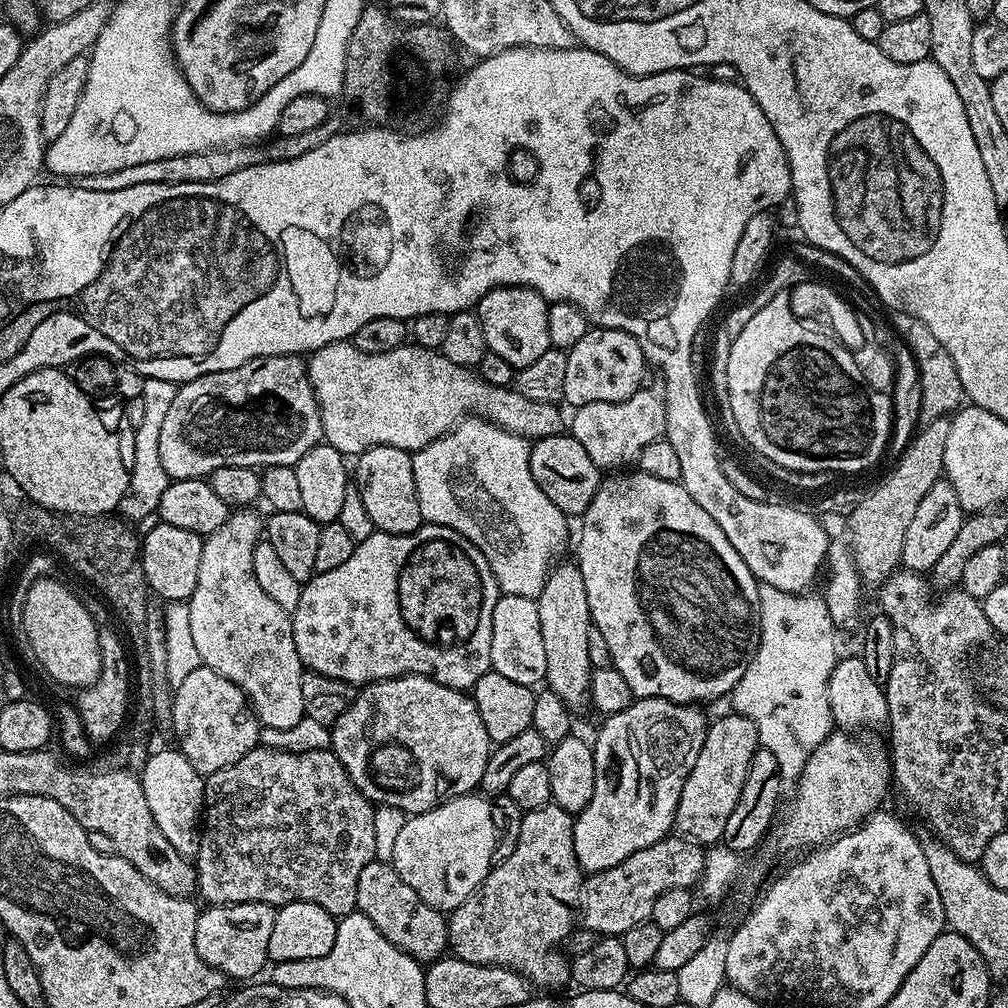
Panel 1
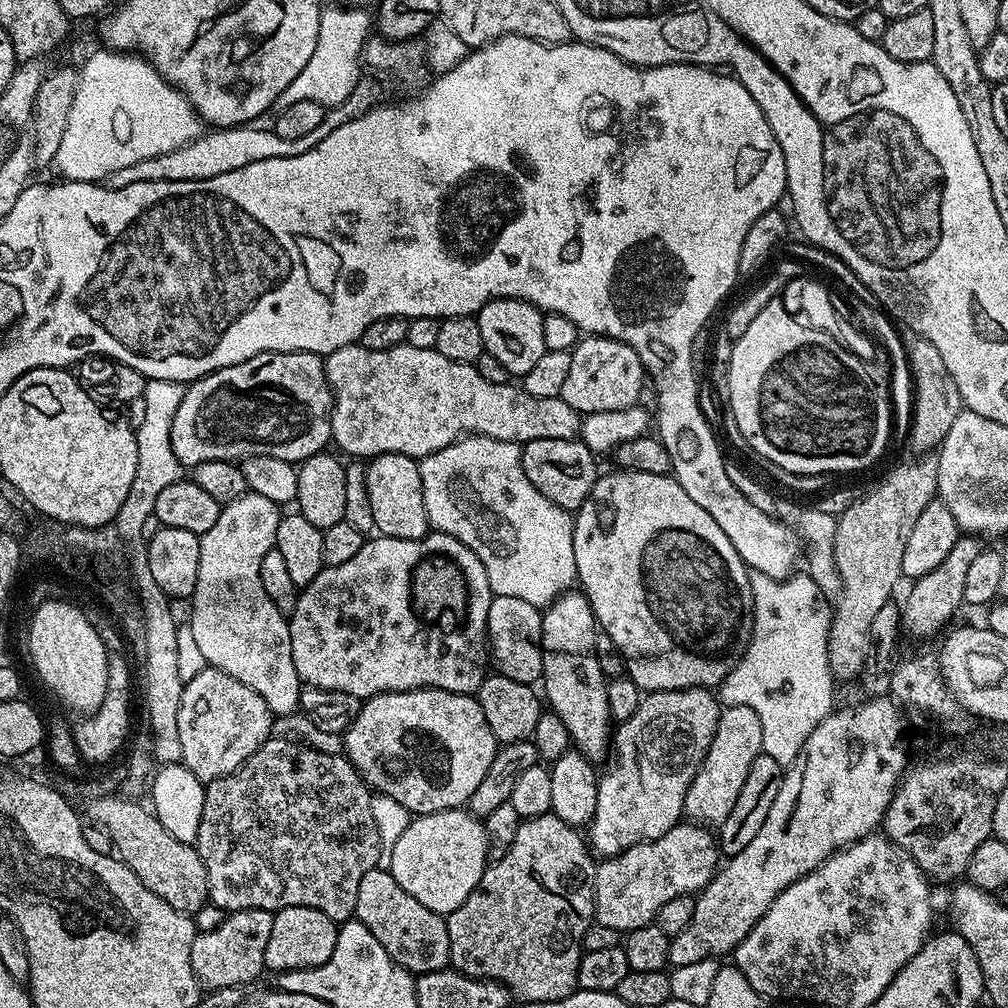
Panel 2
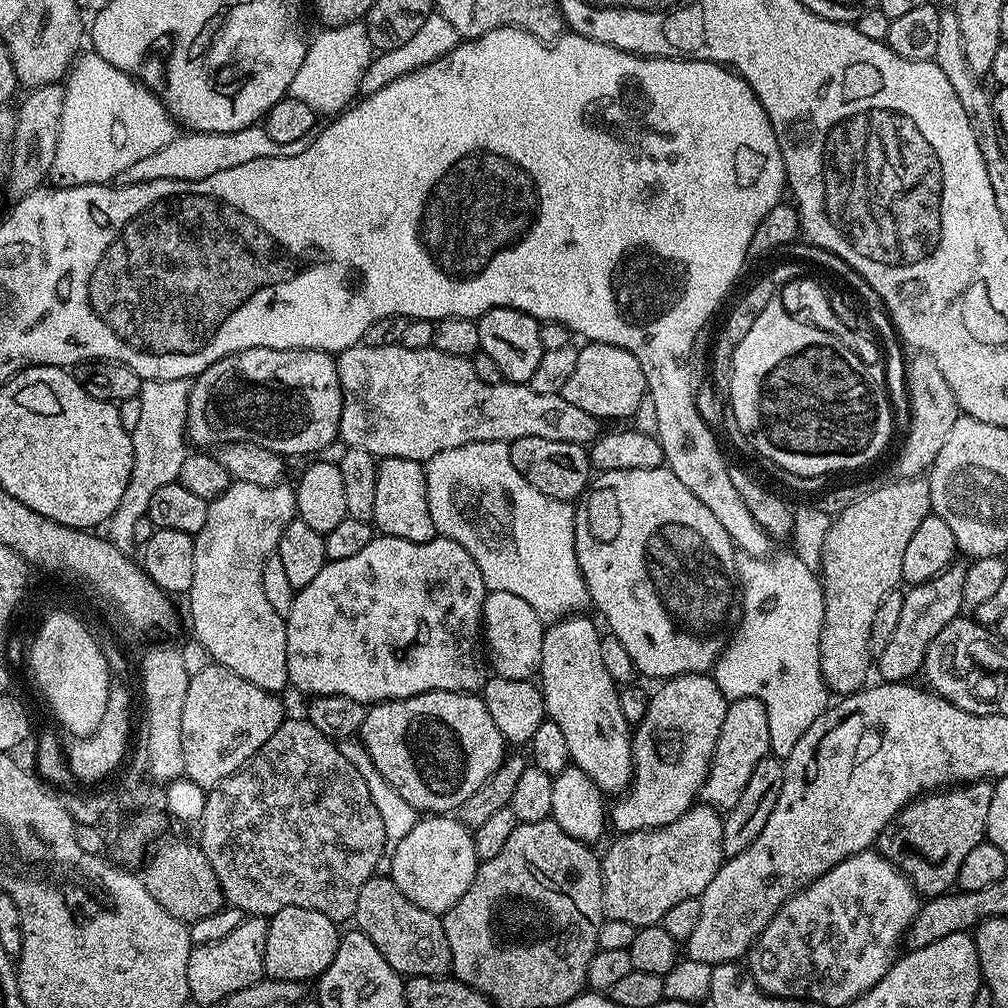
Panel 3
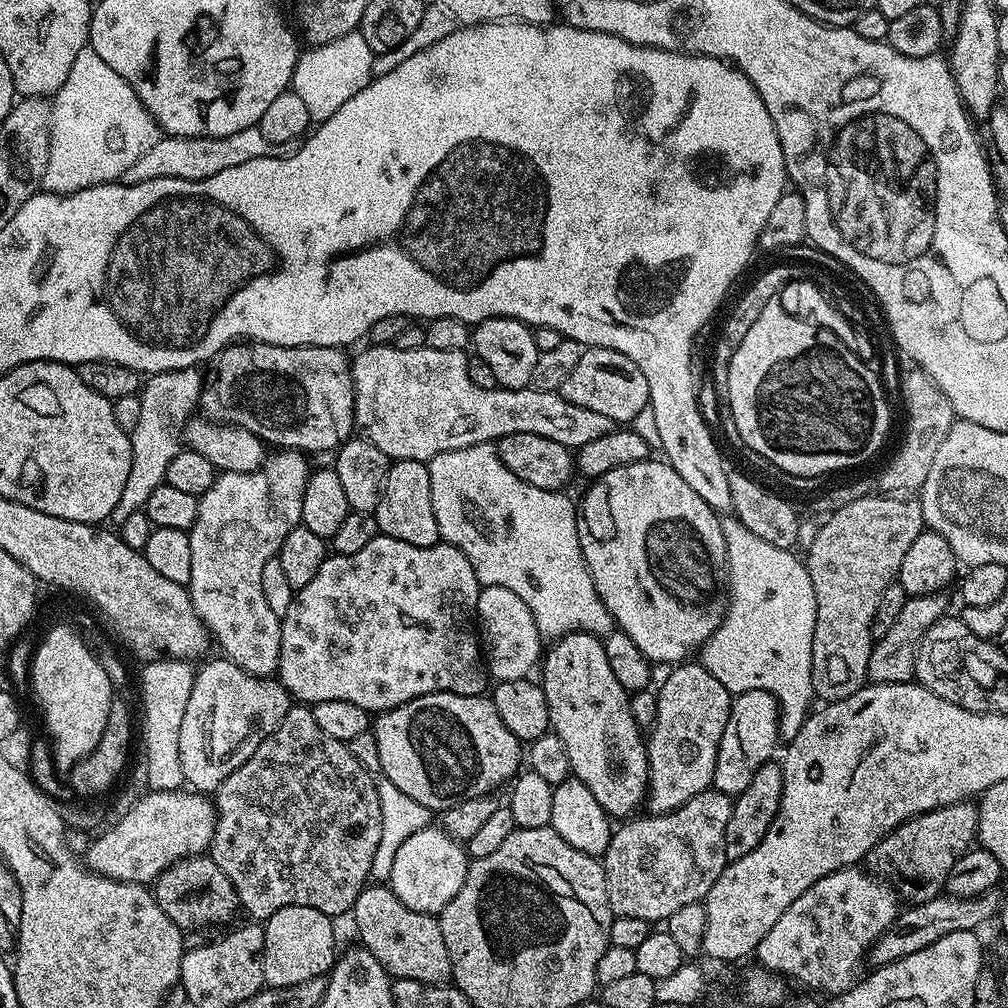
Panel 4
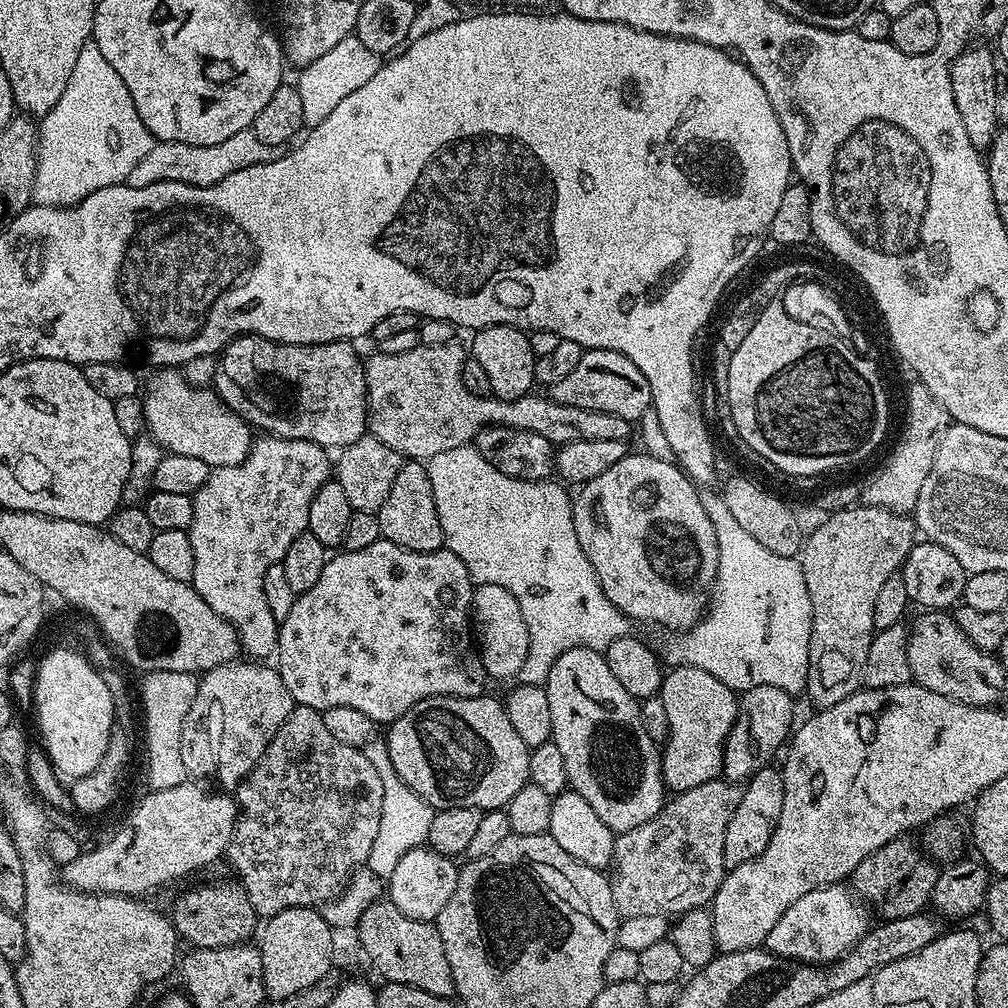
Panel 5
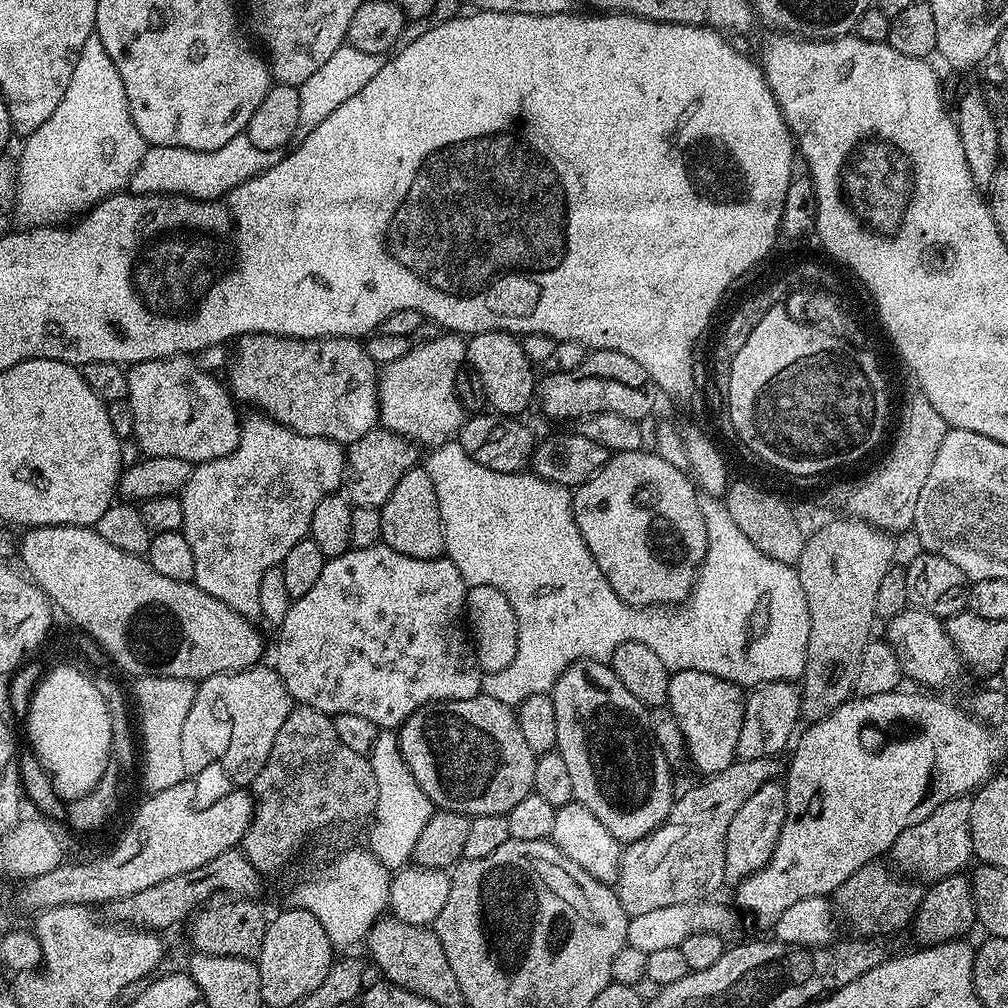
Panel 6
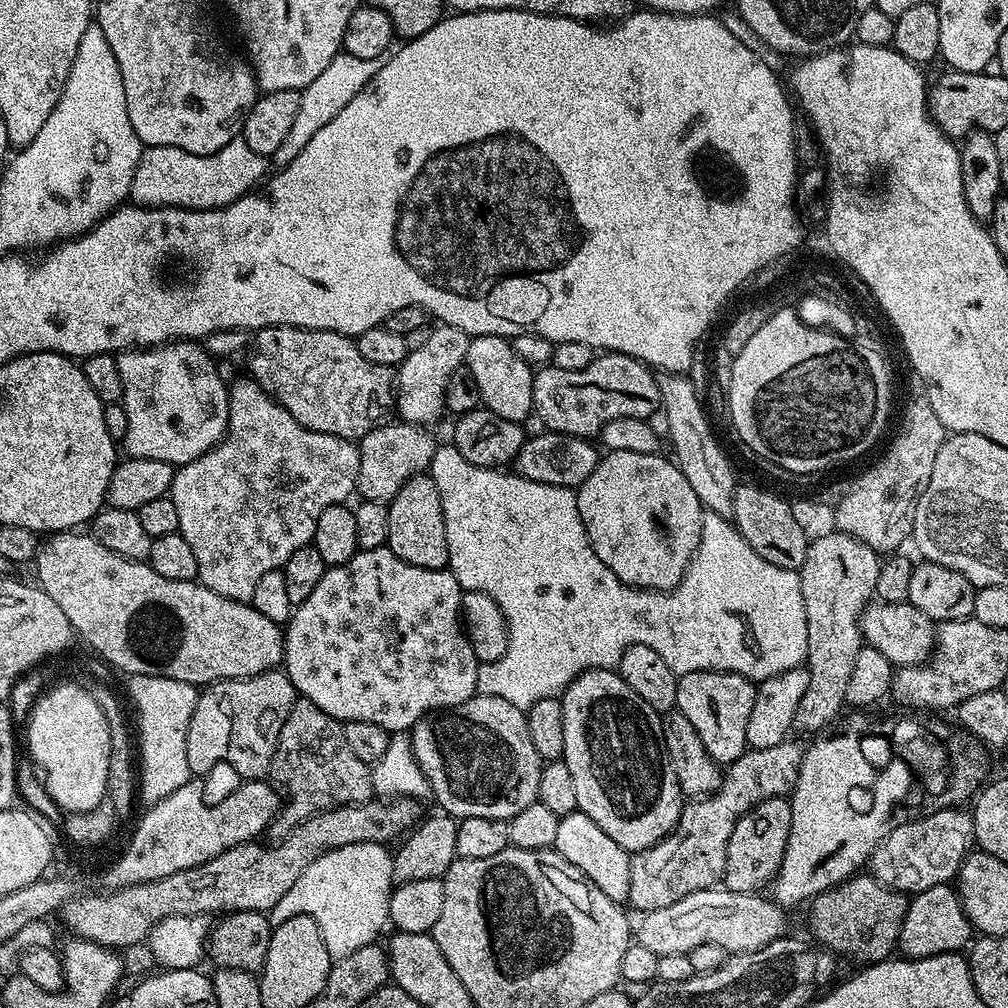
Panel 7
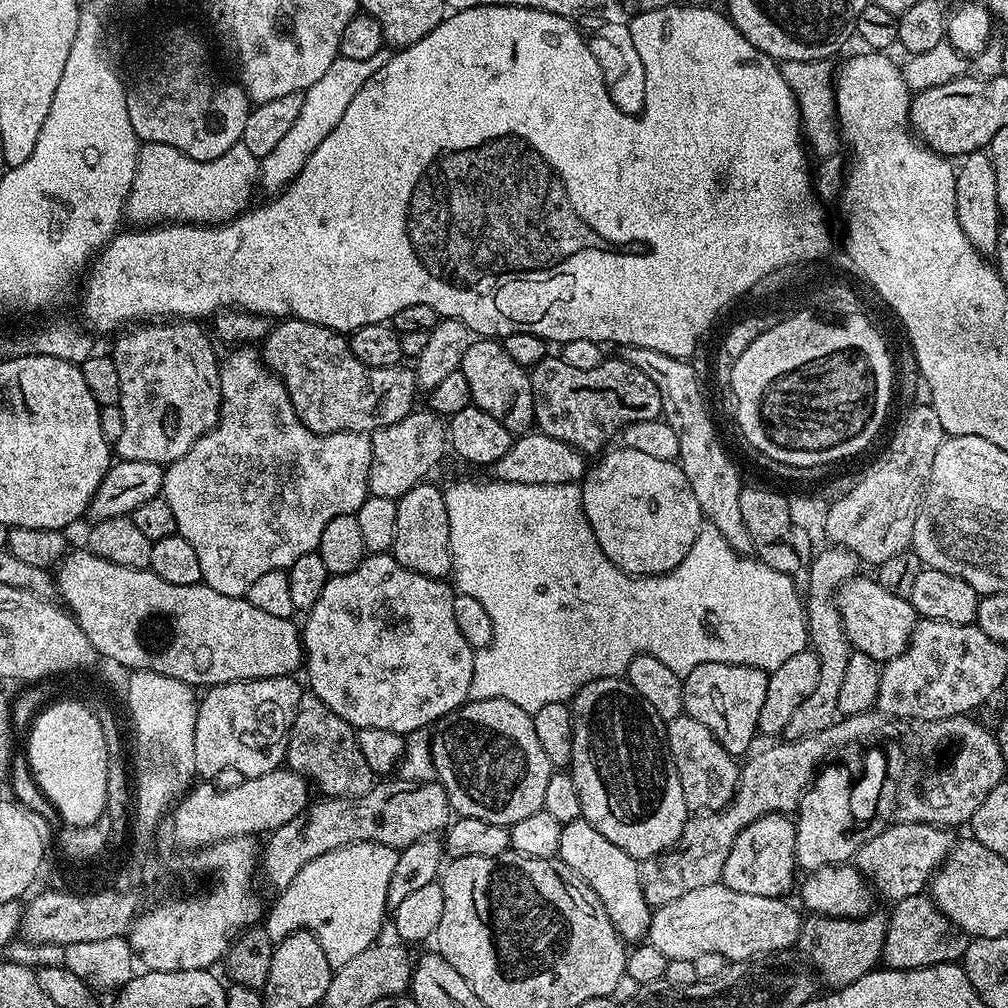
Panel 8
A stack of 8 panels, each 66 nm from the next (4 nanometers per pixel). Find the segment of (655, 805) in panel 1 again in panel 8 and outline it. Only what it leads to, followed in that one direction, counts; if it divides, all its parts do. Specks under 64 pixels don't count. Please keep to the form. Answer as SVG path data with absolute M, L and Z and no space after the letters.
M706 662L686 673L683 683L684 712L702 722L731 756L743 757L753 747L752 739L758 736L758 714L762 714L762 702L766 702L768 673L741 664Z

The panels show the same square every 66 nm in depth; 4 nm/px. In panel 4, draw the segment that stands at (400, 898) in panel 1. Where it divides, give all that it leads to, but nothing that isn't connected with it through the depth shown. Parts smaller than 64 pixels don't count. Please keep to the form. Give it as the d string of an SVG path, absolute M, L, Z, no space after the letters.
M376 882L364 887L358 894L355 916L359 943L370 950L374 958L378 958L389 977L398 980L414 978L414 982L427 984L447 984L451 981L452 967L446 950L446 938L442 938L442 926L435 915L402 906L391 887Z

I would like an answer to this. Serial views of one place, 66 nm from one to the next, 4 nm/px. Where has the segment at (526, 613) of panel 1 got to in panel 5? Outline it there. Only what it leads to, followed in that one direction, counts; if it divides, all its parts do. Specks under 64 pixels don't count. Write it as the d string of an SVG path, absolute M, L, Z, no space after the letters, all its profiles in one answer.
M479 584L473 589L469 613L480 661L487 675L494 680L517 677L529 653L529 631L518 600L502 586Z

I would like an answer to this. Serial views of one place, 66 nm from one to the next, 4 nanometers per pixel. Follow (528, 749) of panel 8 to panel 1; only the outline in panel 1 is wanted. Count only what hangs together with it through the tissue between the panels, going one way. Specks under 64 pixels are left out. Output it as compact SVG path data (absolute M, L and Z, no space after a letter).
M395 676L389 680L376 680L373 684L363 685L352 699L352 705L330 726L330 731L332 734L330 751L338 758L338 762L342 762L346 774L352 779L359 792L372 801L373 805L396 807L405 814L425 812L438 807L446 800L454 799L455 796L466 796L473 790L479 789L488 755L492 753L494 747L491 738L486 734L486 726L482 726L482 717L478 714L478 706L473 702L471 695L458 688L442 686L425 676Z

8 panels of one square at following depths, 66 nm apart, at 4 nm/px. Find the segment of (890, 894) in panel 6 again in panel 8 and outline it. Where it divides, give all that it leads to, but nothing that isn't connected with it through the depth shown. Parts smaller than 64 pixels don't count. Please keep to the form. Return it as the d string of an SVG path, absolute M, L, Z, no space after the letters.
M873 910L860 919L805 915L800 925L799 955L814 966L815 975L821 985L829 984L827 987L832 990L845 988L858 982L858 978L873 971L881 963L887 925L887 915L879 910Z

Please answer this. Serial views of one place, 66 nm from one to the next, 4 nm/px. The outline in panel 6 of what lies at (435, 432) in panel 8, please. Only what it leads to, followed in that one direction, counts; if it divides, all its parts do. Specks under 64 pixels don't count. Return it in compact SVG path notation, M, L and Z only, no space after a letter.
M383 426L373 428L362 438L347 445L347 499L357 508L383 508L390 494L394 494L394 486L398 486L398 478L402 478L406 470L417 467L416 452L418 452L417 445L411 440L394 434Z

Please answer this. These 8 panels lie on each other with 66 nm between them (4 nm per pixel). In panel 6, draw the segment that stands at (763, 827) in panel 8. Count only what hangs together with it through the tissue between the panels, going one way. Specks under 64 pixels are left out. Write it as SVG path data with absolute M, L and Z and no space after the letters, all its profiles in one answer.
M767 780L734 814L734 819L726 830L726 866L724 878L729 885L735 886L748 876L753 876L758 870L770 862L774 854L774 846L778 846L778 834L782 830L782 822L786 818L786 787L776 780Z

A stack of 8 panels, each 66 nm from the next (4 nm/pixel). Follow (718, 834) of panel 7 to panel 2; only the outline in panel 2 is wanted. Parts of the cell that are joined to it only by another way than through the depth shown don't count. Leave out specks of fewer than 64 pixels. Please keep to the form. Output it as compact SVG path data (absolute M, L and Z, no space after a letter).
M681 822L675 824L670 830L666 830L662 838L635 844L617 856L601 859L596 864L596 877L594 878L595 923L610 926L615 932L627 934L653 923L658 910L662 910L663 903L670 902L670 898L692 896L701 892L716 875L718 865L722 860L717 837L713 833L711 836L708 832L711 831L707 827L695 822Z

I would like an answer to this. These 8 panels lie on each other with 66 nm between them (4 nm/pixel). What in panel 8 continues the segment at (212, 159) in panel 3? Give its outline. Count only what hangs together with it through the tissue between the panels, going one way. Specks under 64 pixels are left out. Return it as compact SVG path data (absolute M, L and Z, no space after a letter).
M243 142L230 146L226 154L213 160L195 160L182 150L165 144L144 144L138 154L134 182L130 186L128 201L124 203L127 219L136 226L161 224L224 224L239 216L253 203L252 191L258 188L261 157L250 154Z

